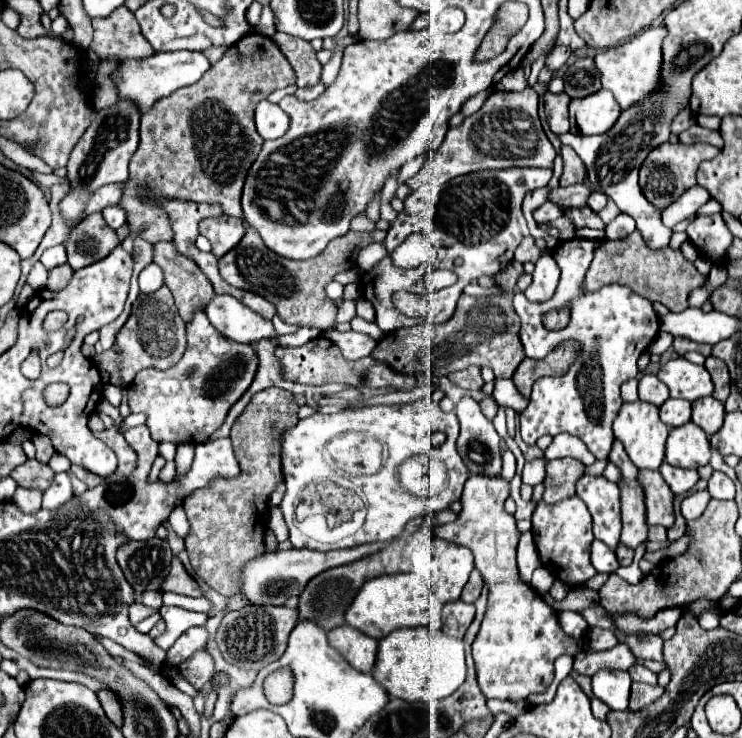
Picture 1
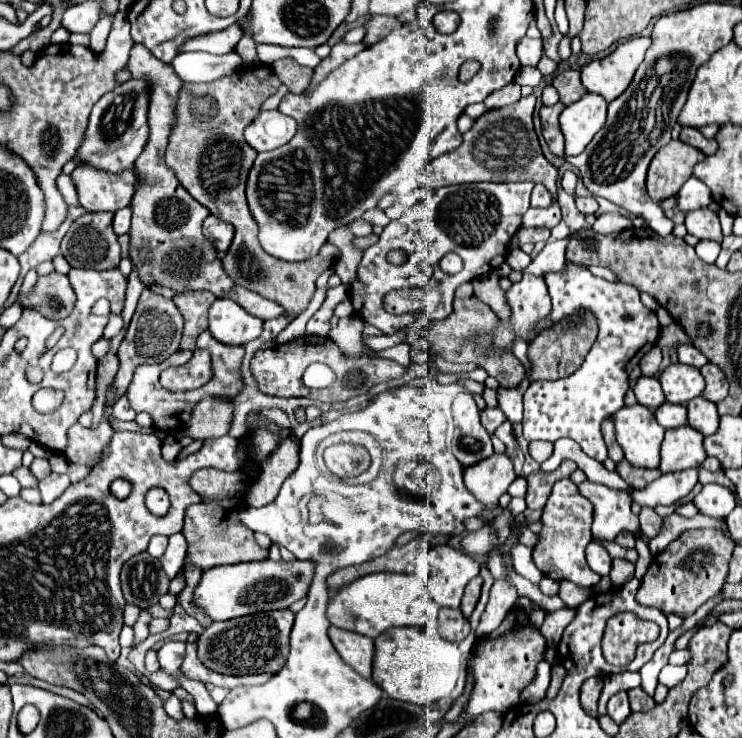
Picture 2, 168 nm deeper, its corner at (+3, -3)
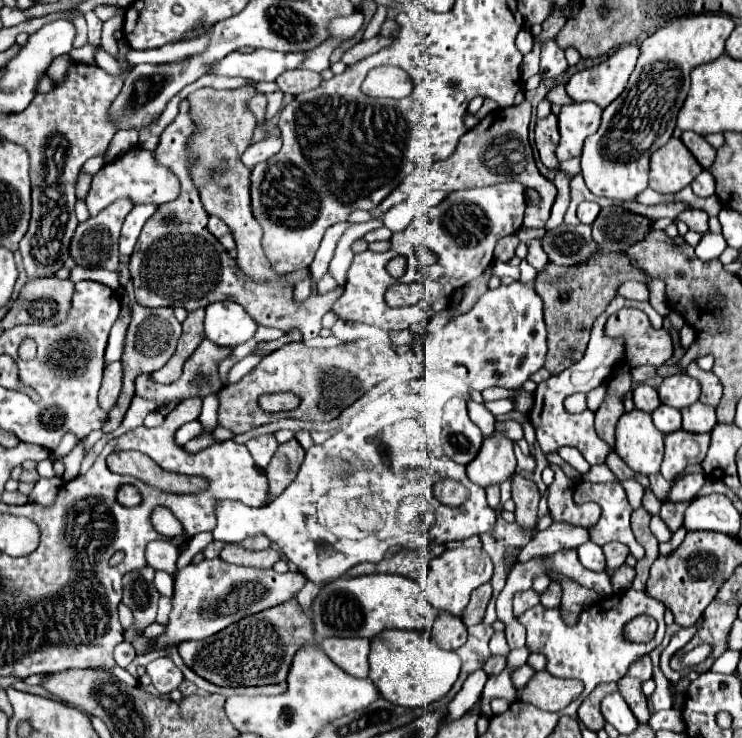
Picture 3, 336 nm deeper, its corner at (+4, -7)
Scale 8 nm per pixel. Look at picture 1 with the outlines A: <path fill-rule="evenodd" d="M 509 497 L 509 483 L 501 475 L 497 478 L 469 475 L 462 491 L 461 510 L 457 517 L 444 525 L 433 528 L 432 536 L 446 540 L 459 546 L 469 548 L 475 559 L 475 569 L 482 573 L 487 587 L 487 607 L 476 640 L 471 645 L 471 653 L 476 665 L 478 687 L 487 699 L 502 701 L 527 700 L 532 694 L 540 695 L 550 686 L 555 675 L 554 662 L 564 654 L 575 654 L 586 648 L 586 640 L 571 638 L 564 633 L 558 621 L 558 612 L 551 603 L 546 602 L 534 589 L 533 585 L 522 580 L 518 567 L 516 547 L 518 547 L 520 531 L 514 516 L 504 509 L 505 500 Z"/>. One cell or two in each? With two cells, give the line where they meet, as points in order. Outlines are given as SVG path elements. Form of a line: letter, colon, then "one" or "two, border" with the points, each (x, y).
A: one

